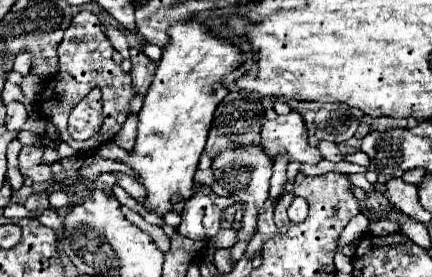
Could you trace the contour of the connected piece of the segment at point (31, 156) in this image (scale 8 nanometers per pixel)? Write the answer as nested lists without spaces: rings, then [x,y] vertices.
[[[32,144],[32,146],[22,146],[20,150],[20,172],[22,176],[30,176],[34,182],[50,182],[52,170],[50,164],[42,160],[42,144]]]

